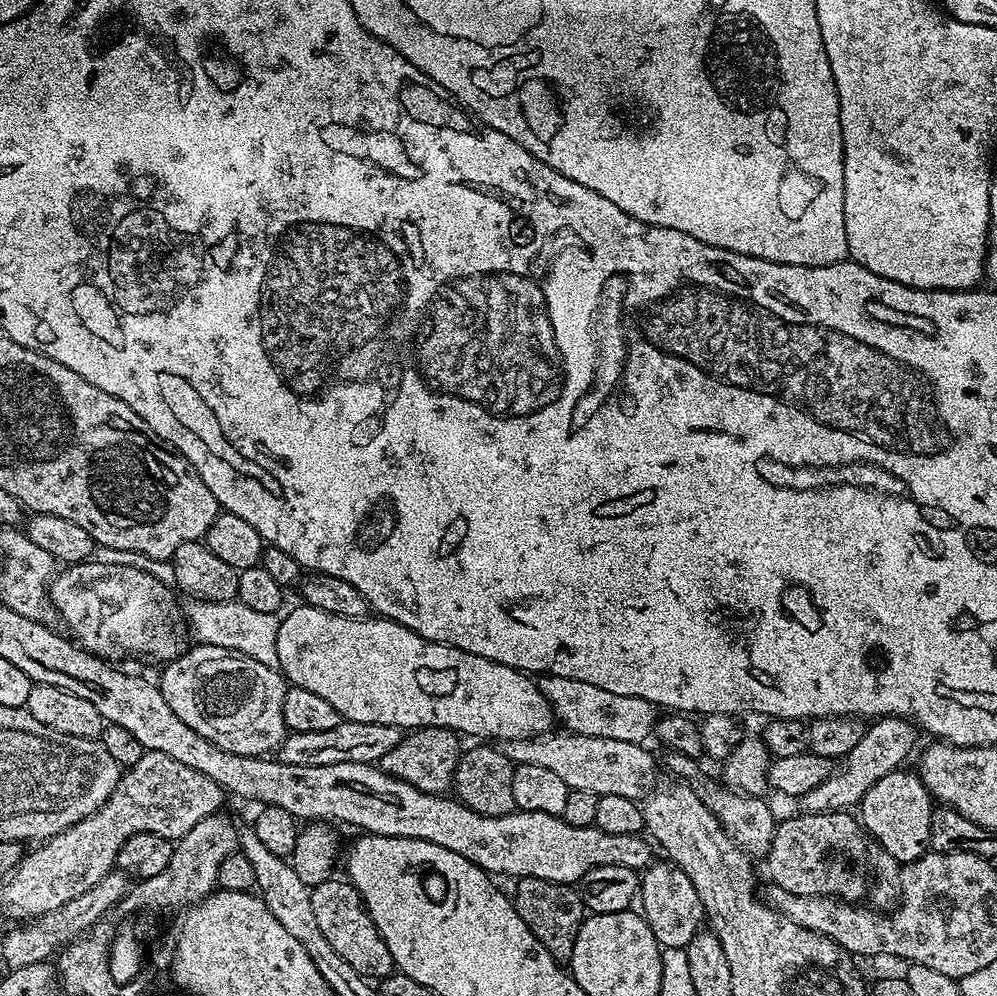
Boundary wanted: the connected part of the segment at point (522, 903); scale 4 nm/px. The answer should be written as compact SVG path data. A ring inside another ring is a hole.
M521 876L515 881L516 893L511 893L512 905L518 910L518 918L530 926L534 938L550 950L550 954L558 961L567 960L577 955L580 928L586 919L586 909L579 891L573 885L550 882L546 878L530 878Z

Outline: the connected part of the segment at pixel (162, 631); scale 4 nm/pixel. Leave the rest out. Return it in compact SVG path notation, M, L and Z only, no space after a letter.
M85 562L67 565L53 579L50 599L55 615L64 619L75 643L95 656L144 655L167 662L190 647L185 609L176 601L177 593L168 587L153 572L143 572L132 564Z

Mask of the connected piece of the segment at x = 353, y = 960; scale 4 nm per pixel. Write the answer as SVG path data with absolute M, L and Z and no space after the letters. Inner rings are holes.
M331 878L312 888L310 906L314 906L314 919L322 929L326 942L358 970L358 974L369 978L383 978L393 975L394 965L390 950L384 945L384 939L374 926L364 900L358 890L347 879Z

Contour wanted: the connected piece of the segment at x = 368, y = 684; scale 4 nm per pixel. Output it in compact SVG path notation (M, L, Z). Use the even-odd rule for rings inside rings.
M299 607L280 621L279 671L289 685L326 698L344 720L382 722L402 730L451 728L480 742L528 740L553 727L548 699L527 672L430 642L393 620L351 620Z

